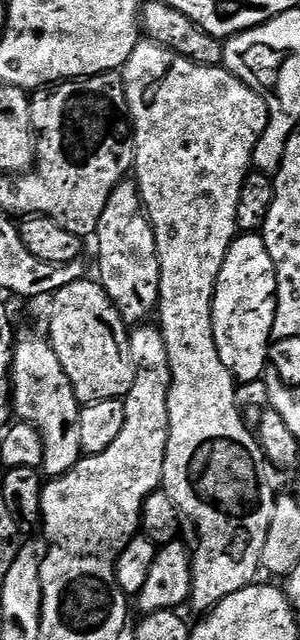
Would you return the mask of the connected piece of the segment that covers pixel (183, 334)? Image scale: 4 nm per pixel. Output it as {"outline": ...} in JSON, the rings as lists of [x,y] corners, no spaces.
{"outline":[[[139,41],[136,45],[136,49],[132,53],[132,57],[127,61],[126,66],[121,68],[120,74],[122,80],[126,82],[126,100],[130,106],[130,121],[132,124],[132,130],[134,132],[134,169],[133,174],[136,176],[136,182],[138,184],[138,192],[142,194],[142,206],[146,208],[146,215],[150,219],[150,223],[154,226],[154,236],[156,237],[156,249],[158,250],[158,260],[160,261],[160,293],[158,294],[158,310],[156,312],[157,318],[162,318],[162,323],[160,322],[160,330],[162,336],[166,341],[166,348],[168,349],[168,361],[170,362],[170,397],[168,411],[170,413],[170,437],[168,439],[168,445],[166,446],[166,460],[164,461],[164,473],[162,474],[162,487],[164,488],[164,494],[167,495],[170,500],[174,502],[175,507],[178,508],[179,512],[188,519],[188,525],[192,529],[192,537],[188,539],[188,549],[191,553],[191,567],[193,569],[193,585],[191,587],[191,598],[190,605],[202,612],[206,613],[217,604],[219,604],[224,598],[232,596],[232,594],[239,592],[240,589],[251,586],[257,579],[255,579],[258,571],[261,572],[262,569],[262,557],[264,551],[264,545],[267,543],[267,533],[268,529],[271,528],[272,517],[274,516],[275,509],[277,507],[277,502],[273,501],[263,501],[262,497],[262,486],[266,483],[266,469],[268,470],[268,462],[265,452],[262,450],[262,446],[259,440],[256,438],[255,432],[249,431],[246,428],[246,423],[242,420],[243,412],[240,410],[238,404],[238,387],[236,386],[236,380],[228,368],[224,365],[224,361],[220,361],[220,353],[216,349],[216,337],[214,336],[214,330],[212,329],[212,305],[214,304],[214,290],[216,289],[216,281],[220,277],[220,269],[224,265],[224,257],[228,257],[228,249],[234,244],[234,240],[238,238],[240,232],[238,229],[238,202],[240,201],[240,193],[242,192],[242,186],[246,184],[248,176],[252,171],[252,164],[254,162],[254,150],[258,144],[258,139],[264,133],[264,129],[270,126],[270,111],[266,108],[266,101],[261,95],[252,90],[247,83],[237,79],[231,71],[226,70],[225,66],[220,67],[205,67],[204,65],[196,65],[192,61],[188,61],[184,57],[180,57],[176,53],[172,53],[168,49],[164,49],[160,45],[149,41]]]}

